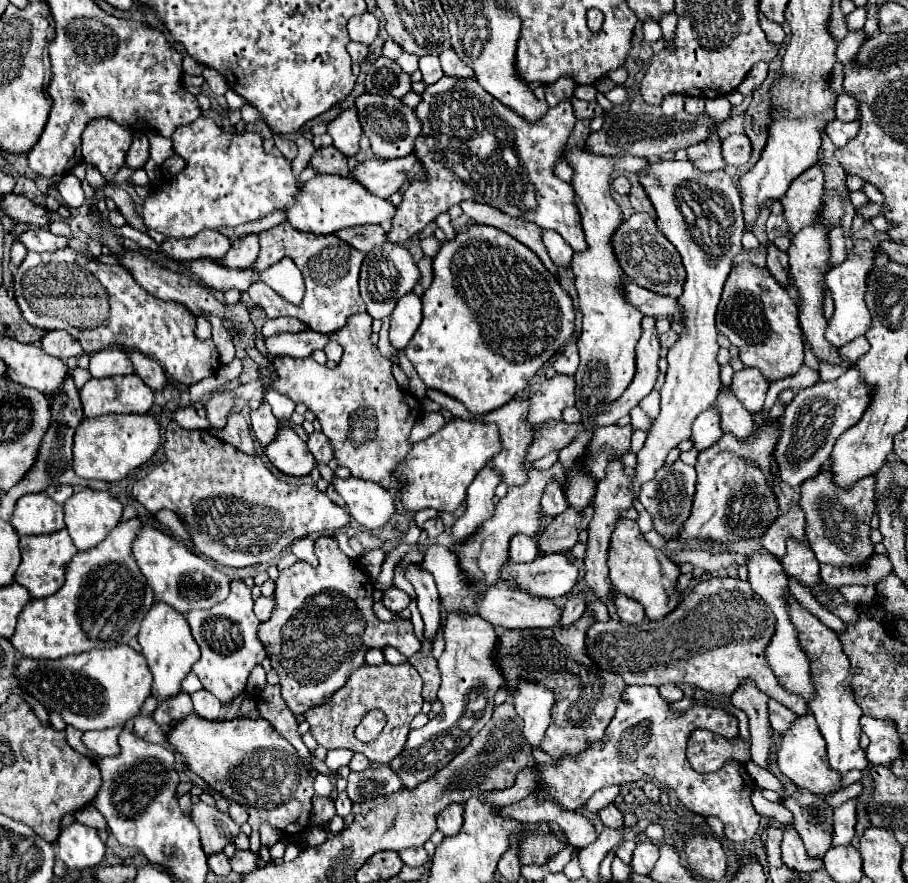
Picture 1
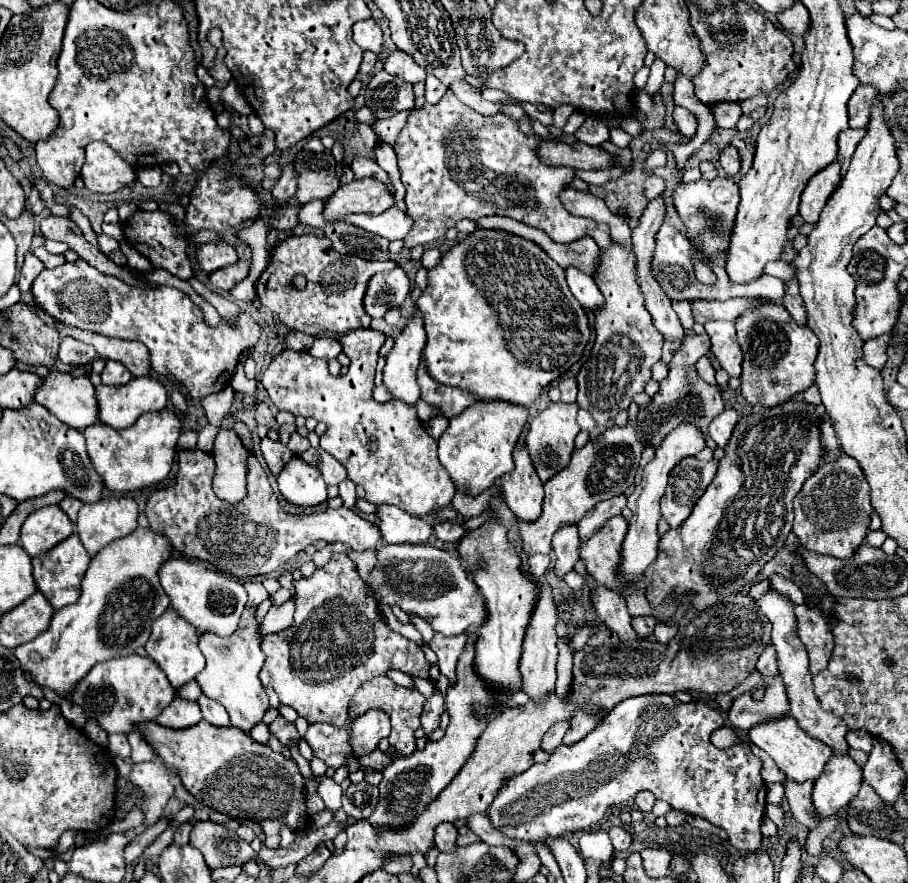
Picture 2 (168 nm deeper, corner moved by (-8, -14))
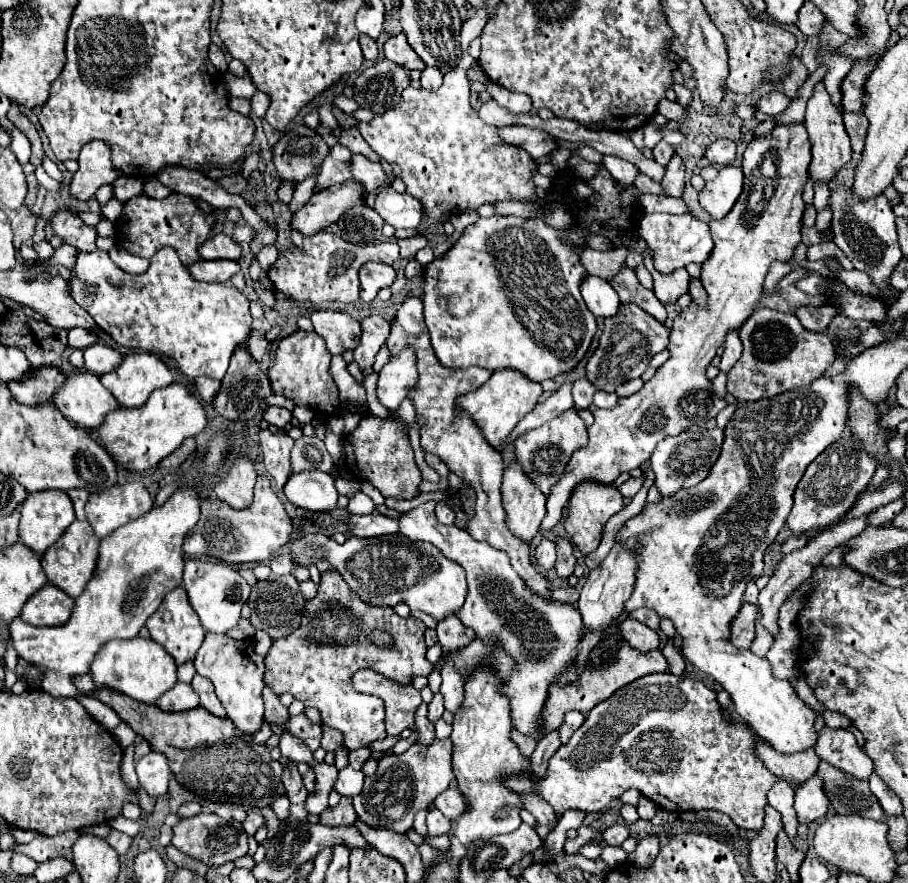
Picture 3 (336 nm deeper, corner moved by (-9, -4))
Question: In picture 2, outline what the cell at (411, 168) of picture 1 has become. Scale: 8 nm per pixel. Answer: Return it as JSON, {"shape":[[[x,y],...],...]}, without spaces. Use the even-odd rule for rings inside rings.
{"shape":[[[352,180],[346,186],[340,186],[326,202],[322,216],[326,222],[336,222],[348,214],[380,214],[394,204],[394,196],[388,188],[374,180]]]}

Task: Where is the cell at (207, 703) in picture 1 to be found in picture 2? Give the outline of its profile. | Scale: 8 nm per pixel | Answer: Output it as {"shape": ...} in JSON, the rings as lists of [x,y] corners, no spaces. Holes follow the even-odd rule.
{"shape":[[[200,696],[198,698],[198,704],[200,704],[200,710],[202,710],[202,716],[206,722],[214,724],[214,726],[230,726],[230,718],[228,718],[228,712],[212,698],[208,696]]]}

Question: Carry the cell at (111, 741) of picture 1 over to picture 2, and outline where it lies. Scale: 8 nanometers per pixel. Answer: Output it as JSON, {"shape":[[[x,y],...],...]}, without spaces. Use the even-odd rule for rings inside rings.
{"shape":[[[158,760],[146,762],[146,764],[136,764],[132,768],[128,780],[134,786],[144,788],[144,802],[142,802],[142,810],[146,816],[144,824],[154,826],[160,820],[160,816],[174,792],[166,766]]]}

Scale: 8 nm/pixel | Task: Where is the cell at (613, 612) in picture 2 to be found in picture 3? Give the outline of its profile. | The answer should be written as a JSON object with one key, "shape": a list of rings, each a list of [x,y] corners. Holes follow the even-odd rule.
{"shape":[[[631,618],[621,622],[621,634],[629,642],[629,646],[639,650],[639,652],[649,652],[649,650],[659,646],[657,632],[653,632],[651,628],[647,628],[641,622],[631,620]]]}

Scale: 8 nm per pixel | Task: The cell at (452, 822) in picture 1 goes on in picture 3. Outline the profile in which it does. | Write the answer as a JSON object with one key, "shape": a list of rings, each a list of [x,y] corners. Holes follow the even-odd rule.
{"shape":[[[433,810],[427,814],[427,828],[429,828],[429,836],[441,836],[449,832],[449,824],[451,820],[445,818],[439,810]]]}

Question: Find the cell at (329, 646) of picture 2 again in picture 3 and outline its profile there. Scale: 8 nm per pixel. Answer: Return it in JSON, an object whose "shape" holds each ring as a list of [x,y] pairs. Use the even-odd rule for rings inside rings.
{"shape":[[[323,572],[315,598],[305,604],[305,624],[301,624],[297,632],[273,640],[265,656],[265,684],[273,688],[277,696],[289,692],[305,706],[317,708],[325,726],[343,732],[347,750],[357,750],[387,736],[385,706],[377,696],[355,692],[351,676],[361,668],[377,670],[399,684],[411,684],[413,676],[429,676],[433,664],[425,658],[425,628],[421,620],[413,616],[401,618],[389,606],[363,604],[339,572]],[[373,628],[383,628],[393,638],[393,644],[385,648],[375,646],[369,638]]]}

